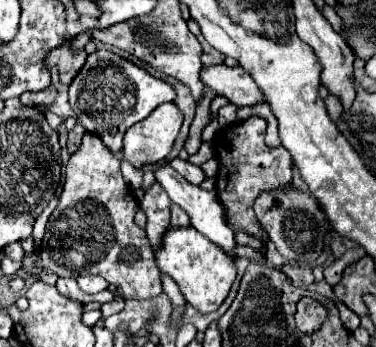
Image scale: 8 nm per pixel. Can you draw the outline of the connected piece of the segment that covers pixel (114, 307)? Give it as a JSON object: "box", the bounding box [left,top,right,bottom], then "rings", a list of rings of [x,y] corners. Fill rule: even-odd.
{"box":[101,290,125,318],"rings":[[[113,290],[113,296],[115,296],[115,302],[109,302],[109,304],[103,304],[103,306],[101,306],[103,318],[107,318],[107,316],[111,316],[111,314],[121,312],[121,310],[123,310],[123,306],[125,306],[125,300],[123,300],[115,290]]]}

